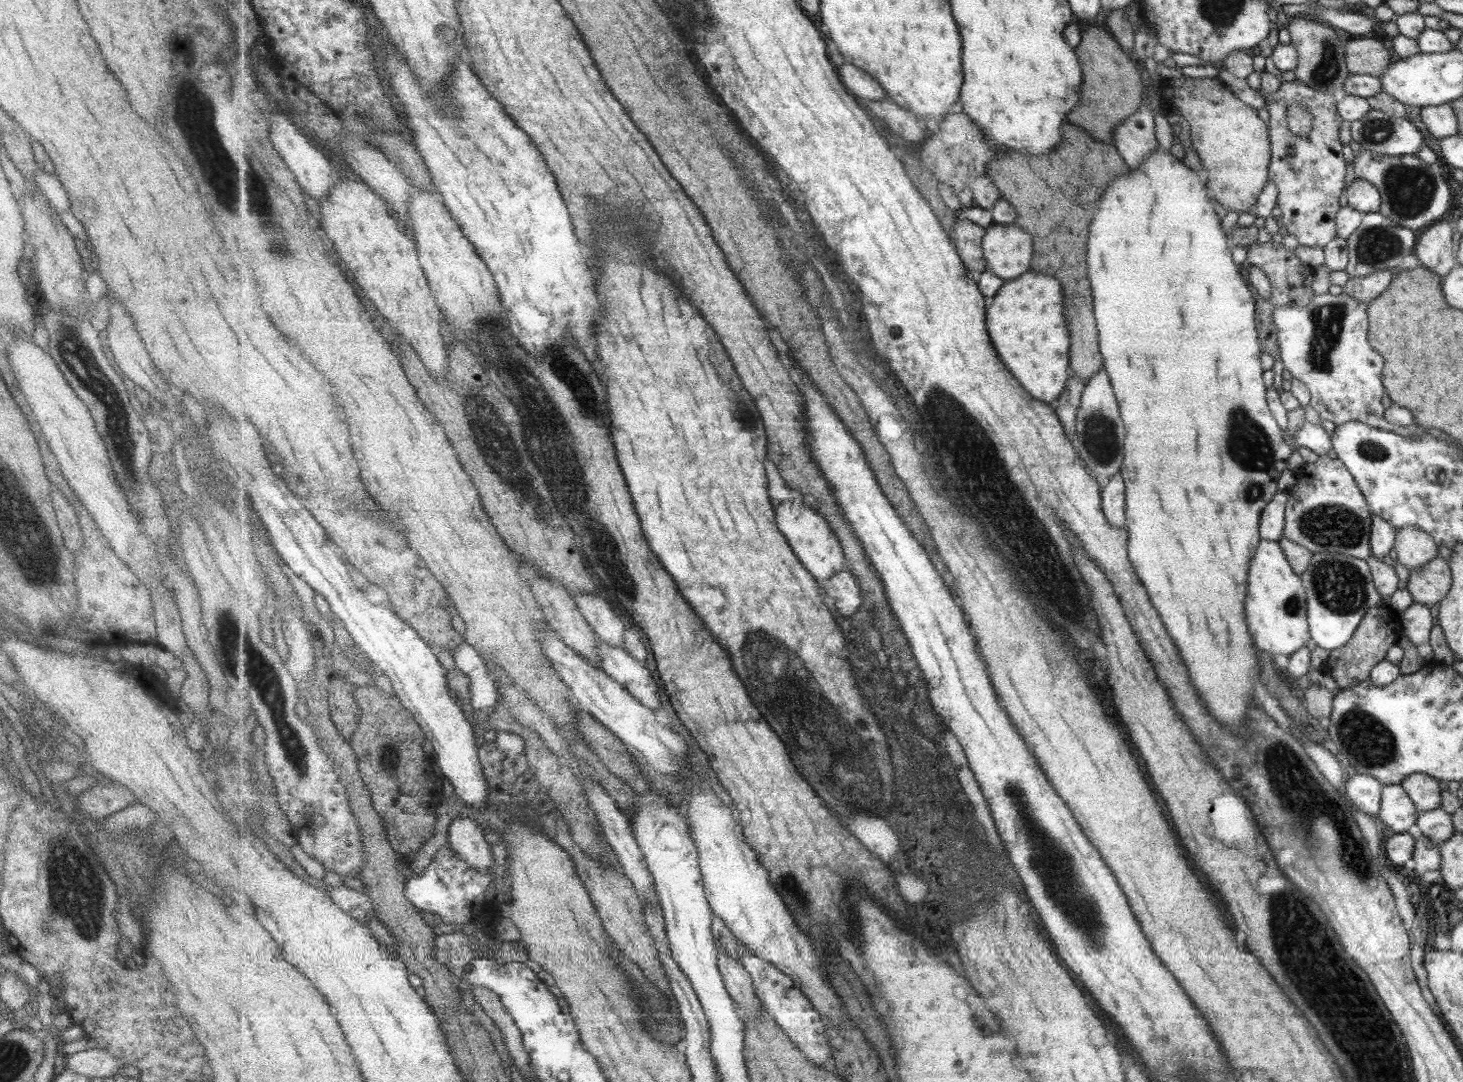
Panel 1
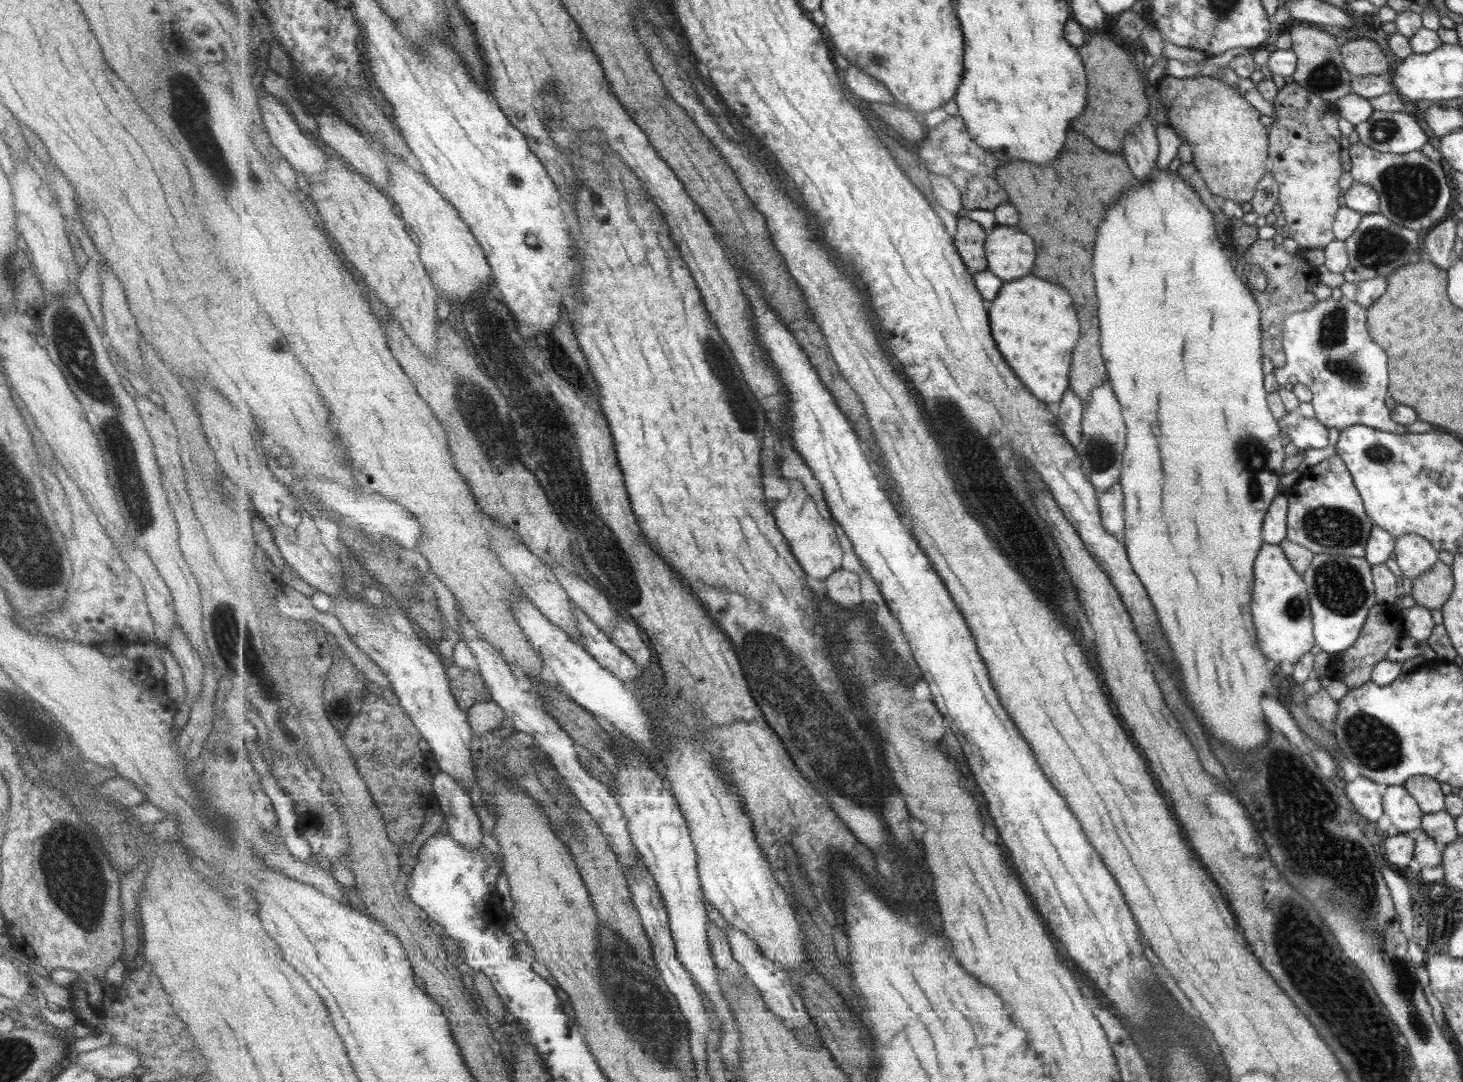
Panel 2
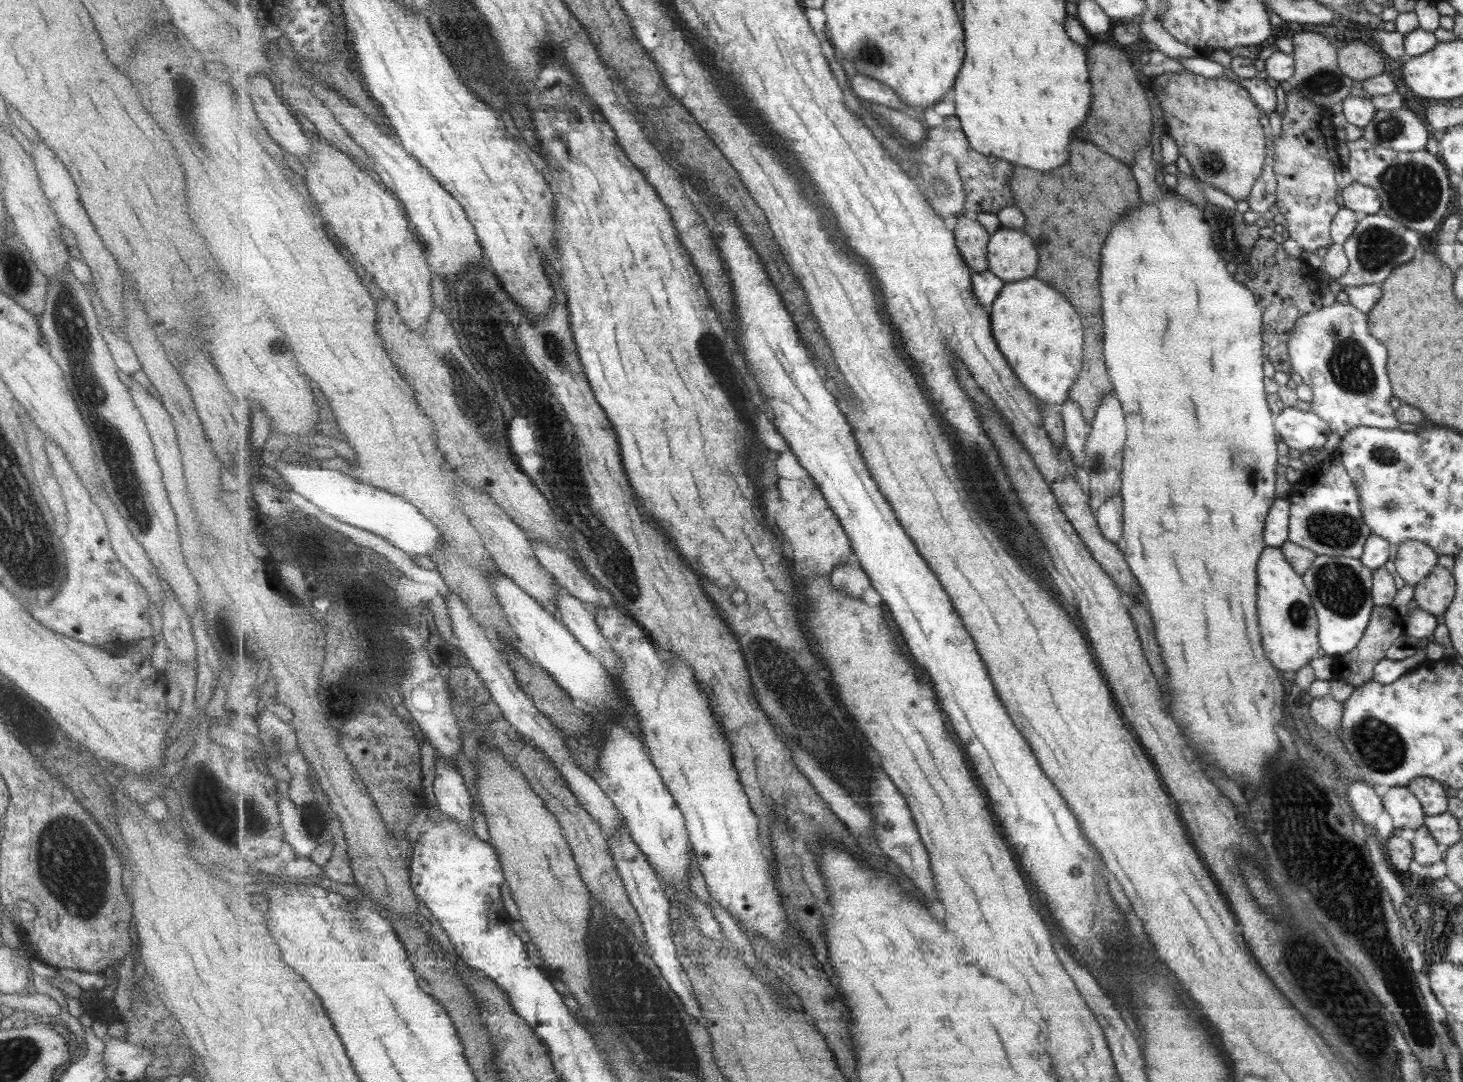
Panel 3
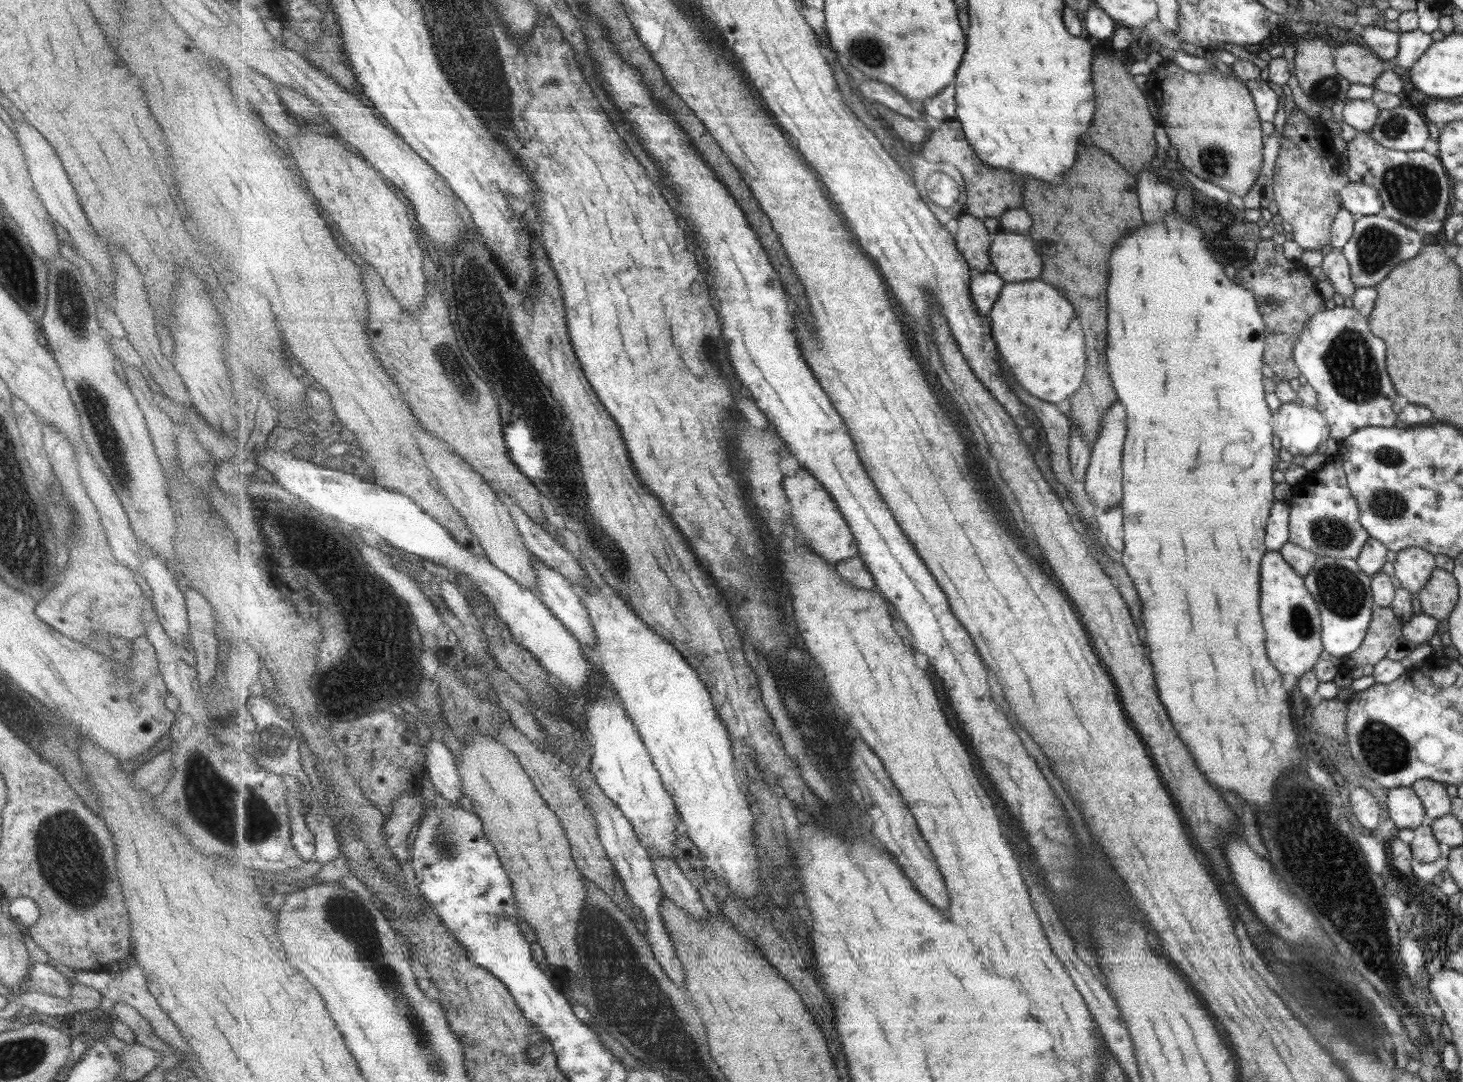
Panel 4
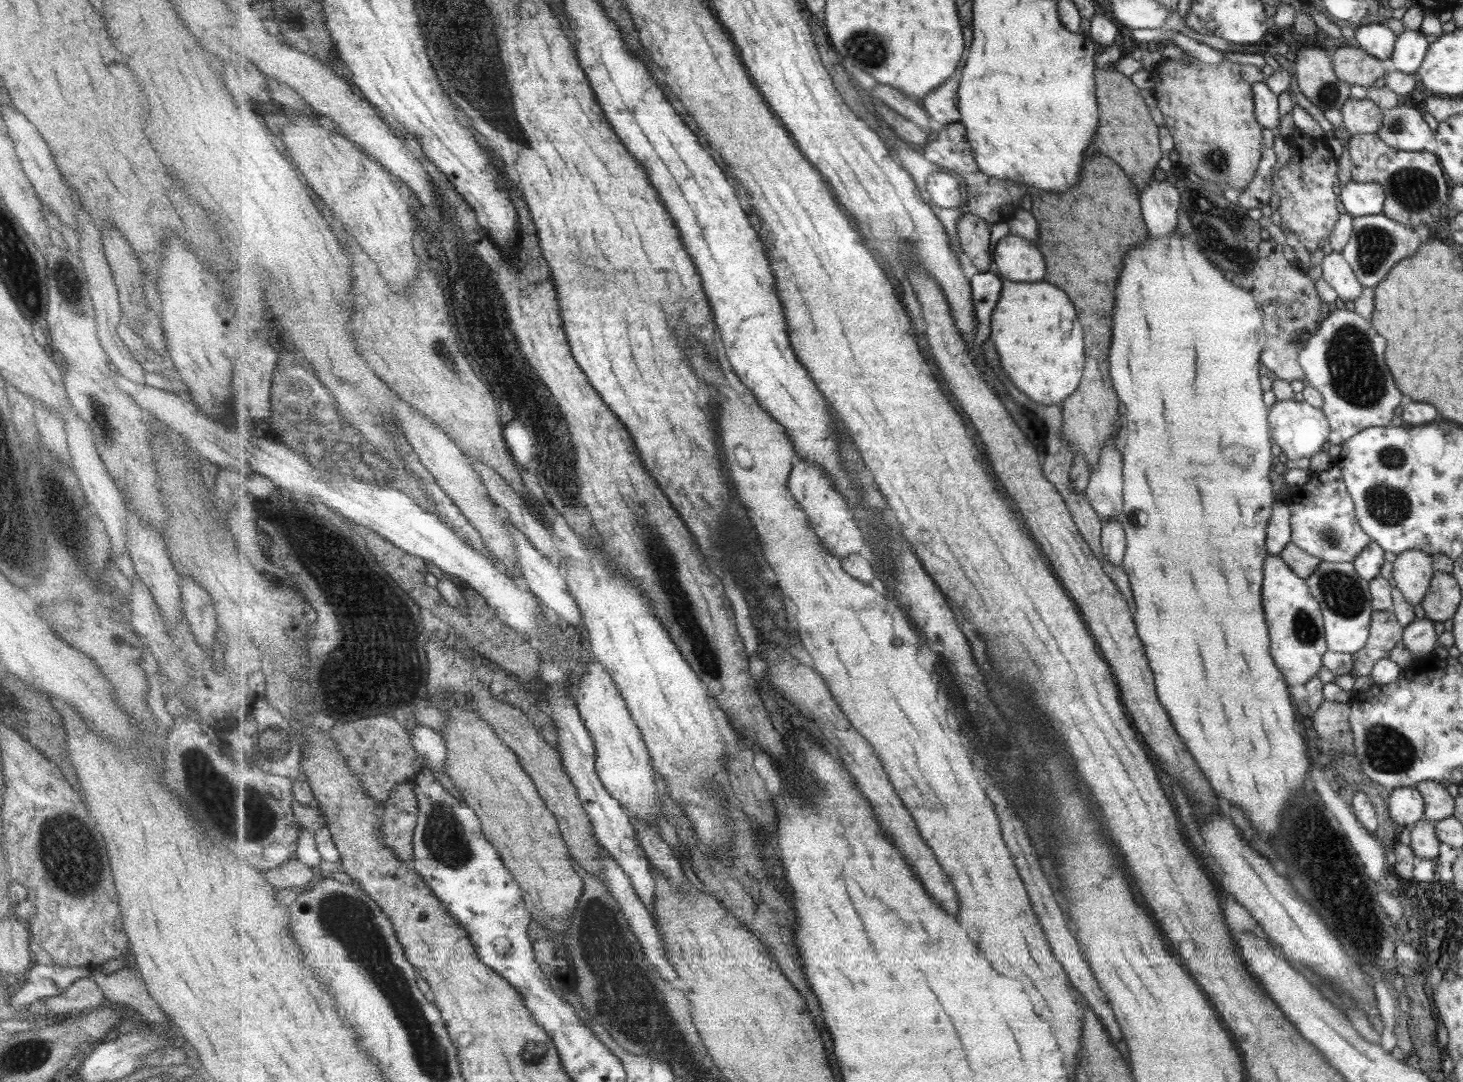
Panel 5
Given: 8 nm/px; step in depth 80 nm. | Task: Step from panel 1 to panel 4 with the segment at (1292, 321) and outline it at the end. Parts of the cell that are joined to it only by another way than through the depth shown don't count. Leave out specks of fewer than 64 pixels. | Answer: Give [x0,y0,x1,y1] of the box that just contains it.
[1292,306,1395,443]

